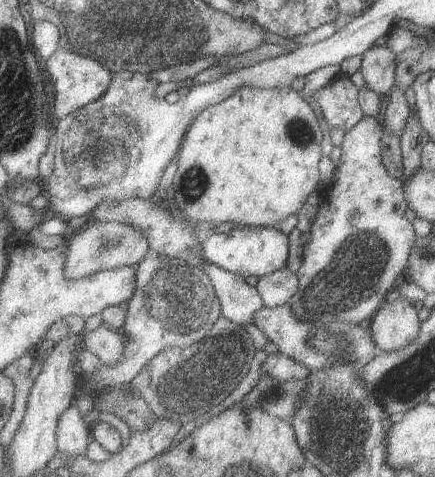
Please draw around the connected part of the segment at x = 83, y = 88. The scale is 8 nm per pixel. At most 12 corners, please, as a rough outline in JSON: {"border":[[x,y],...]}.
{"border":[[61,49],[47,62],[54,121],[101,99],[114,71]]}

